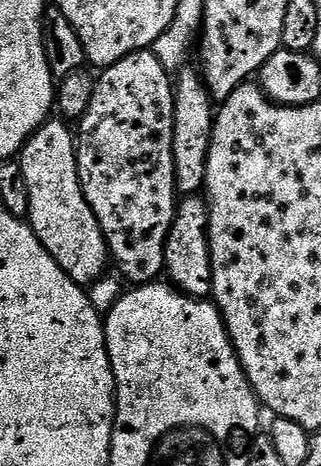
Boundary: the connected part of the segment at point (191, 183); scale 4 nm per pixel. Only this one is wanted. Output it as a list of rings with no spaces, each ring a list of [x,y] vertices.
[[[192,67],[185,68],[183,72],[175,78],[174,92],[176,102],[174,103],[174,165],[176,167],[176,191],[180,195],[196,195],[204,189],[206,179],[206,165],[208,163],[208,152],[212,139],[212,128],[216,123],[214,116],[214,102],[212,94],[208,92],[208,87],[204,83],[203,76],[196,73]]]

